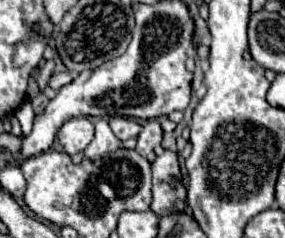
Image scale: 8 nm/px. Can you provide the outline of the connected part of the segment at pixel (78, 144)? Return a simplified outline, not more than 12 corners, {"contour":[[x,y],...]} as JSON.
{"contour":[[71,118],[59,128],[63,152],[83,152],[95,136],[89,118]]}

